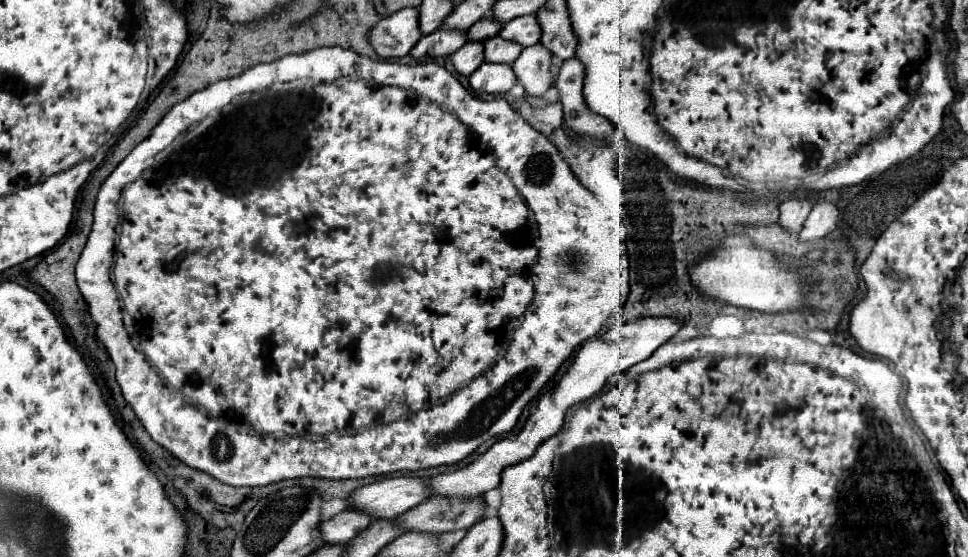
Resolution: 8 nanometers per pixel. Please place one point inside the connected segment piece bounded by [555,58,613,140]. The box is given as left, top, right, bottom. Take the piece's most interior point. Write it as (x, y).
(569, 81)

